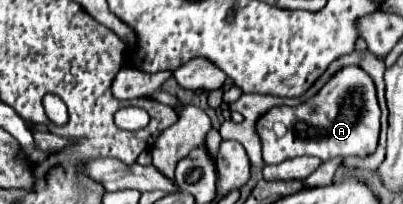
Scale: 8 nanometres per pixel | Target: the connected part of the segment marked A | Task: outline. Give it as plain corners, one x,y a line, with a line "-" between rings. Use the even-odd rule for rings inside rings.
356,65
342,67
330,81
308,101
298,107
272,107
258,123
256,131
262,141
262,155
268,165
278,165
286,159
312,155
322,161
334,157
368,157
376,151
380,133
380,107
376,87
366,71
-
306,143
312,143
312,149

